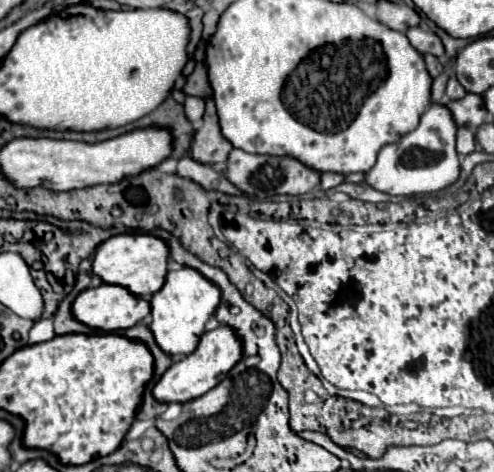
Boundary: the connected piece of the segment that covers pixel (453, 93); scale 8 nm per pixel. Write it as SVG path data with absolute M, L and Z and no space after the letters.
M450 75L450 79L448 79L446 95L448 95L448 99L458 99L458 97L464 97L466 95L466 91L462 89L462 85L458 83L458 79L454 75Z

